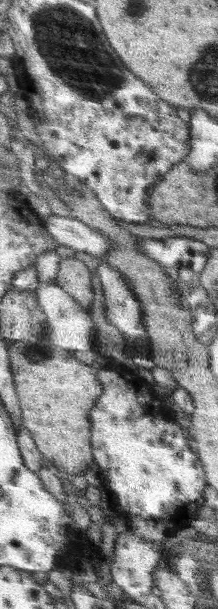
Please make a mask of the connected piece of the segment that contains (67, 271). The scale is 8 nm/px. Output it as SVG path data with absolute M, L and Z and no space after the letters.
M77 258L62 260L61 272L57 284L69 291L78 300L82 307L90 309L95 302L95 286L91 270Z

